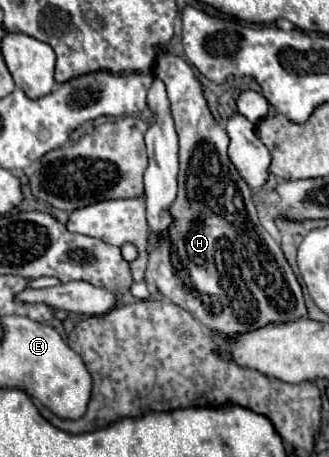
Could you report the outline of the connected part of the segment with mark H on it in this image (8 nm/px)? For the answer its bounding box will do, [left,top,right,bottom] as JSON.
[145,54,307,334]

